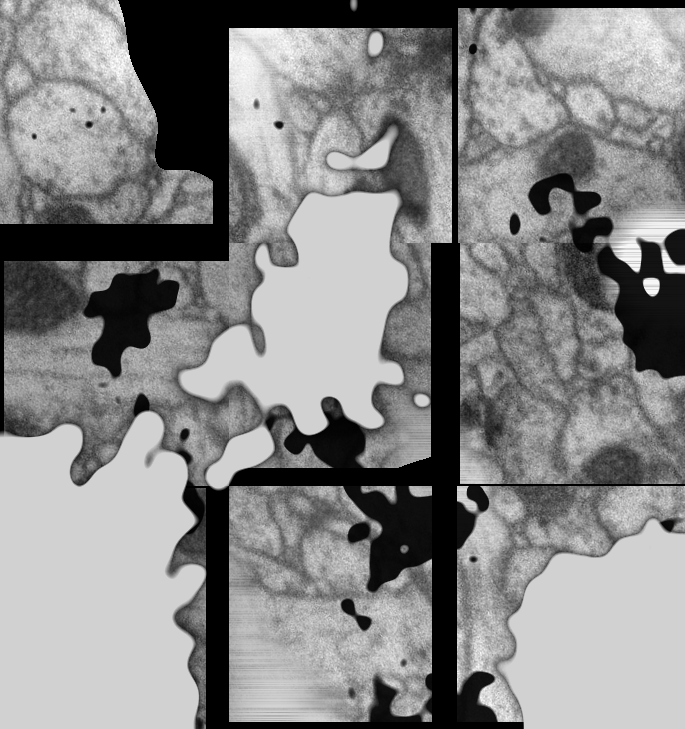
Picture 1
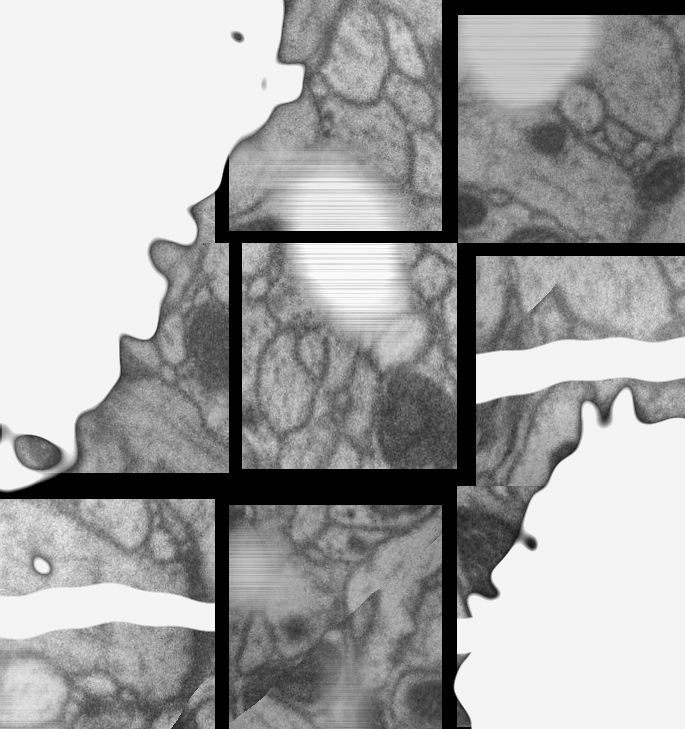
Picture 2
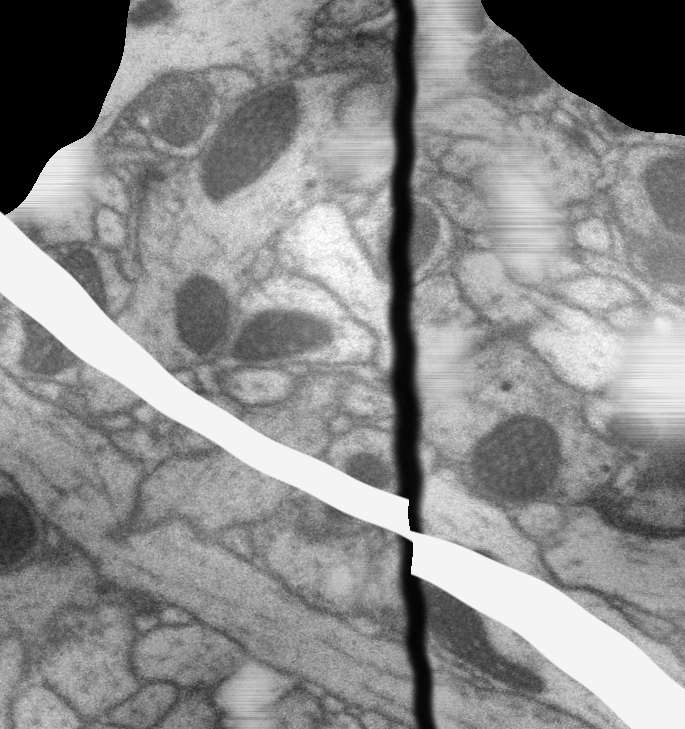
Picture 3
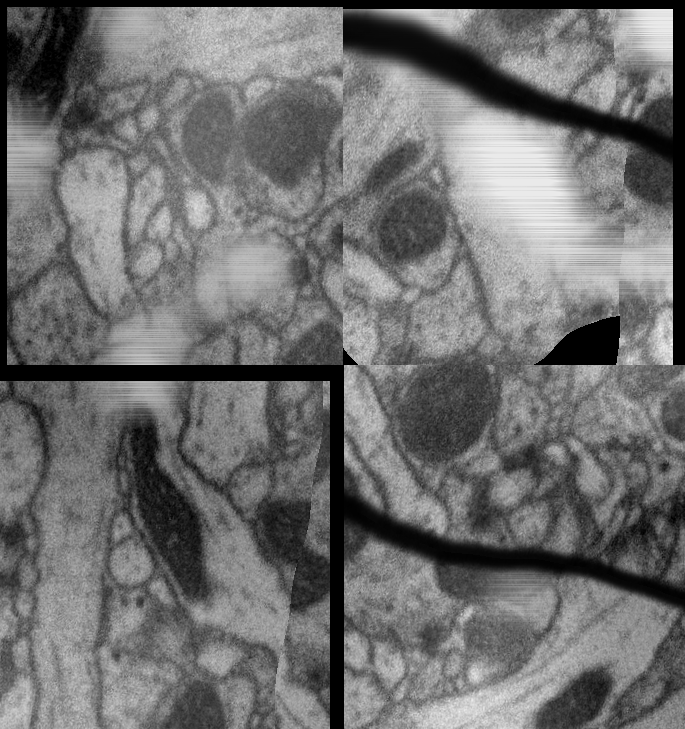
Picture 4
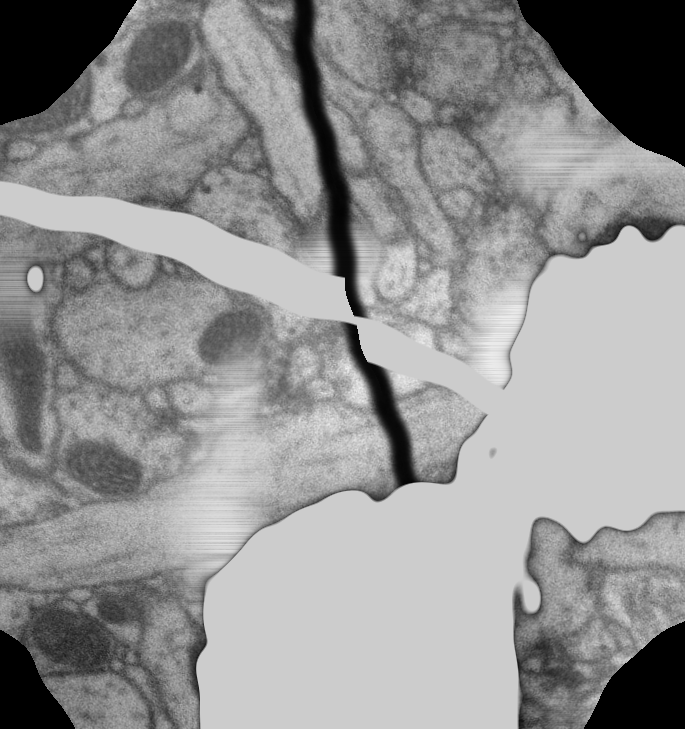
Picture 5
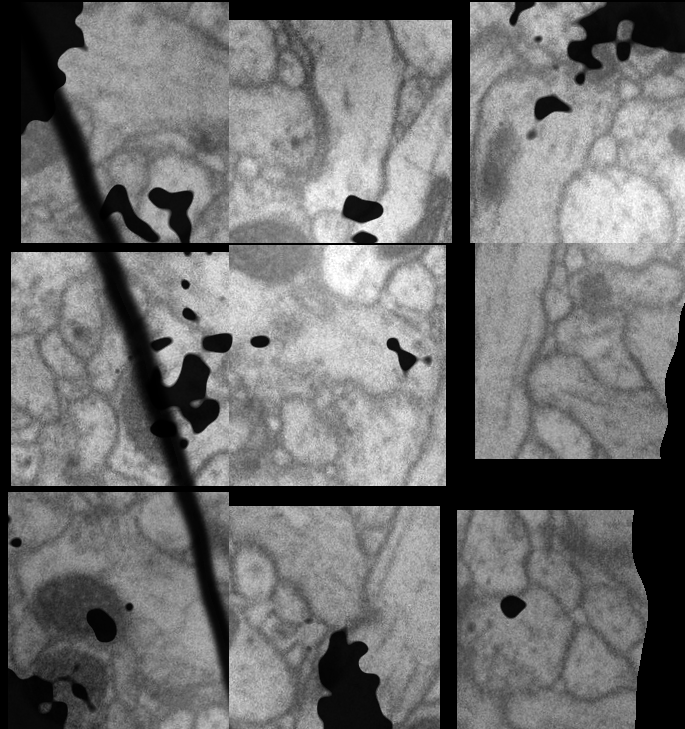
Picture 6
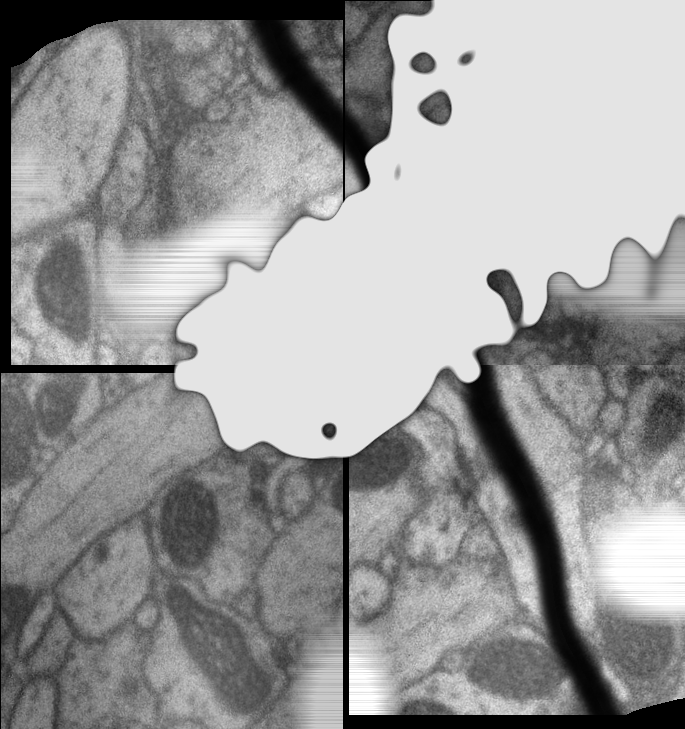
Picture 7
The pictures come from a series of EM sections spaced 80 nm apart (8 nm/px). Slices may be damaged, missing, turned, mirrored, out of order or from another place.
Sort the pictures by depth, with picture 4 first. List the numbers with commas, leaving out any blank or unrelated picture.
4, 3, 6, 1, 2, 5, 7

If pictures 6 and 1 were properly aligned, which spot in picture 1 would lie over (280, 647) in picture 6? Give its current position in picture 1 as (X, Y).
(635, 151)

